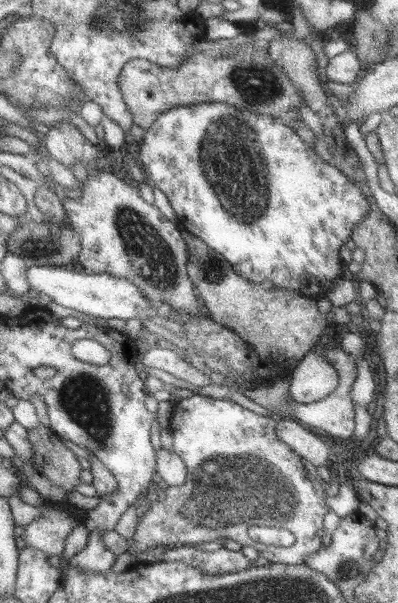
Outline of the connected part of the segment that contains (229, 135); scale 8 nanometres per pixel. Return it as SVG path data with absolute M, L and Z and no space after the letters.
M223 102L176 107L162 114L154 125L144 132L140 146L139 161L145 168L146 181L167 196L177 214L179 226L198 236L210 249L218 252L243 278L263 288L285 288L316 300L325 297L335 277L339 277L339 267L341 267L339 249L345 245L349 237L352 237L354 230L367 218L371 210L370 201L367 200L365 193L357 184L352 183L346 172L342 172L334 164L327 163L297 131L283 123L282 119L269 114L251 113L251 110L237 109Z

